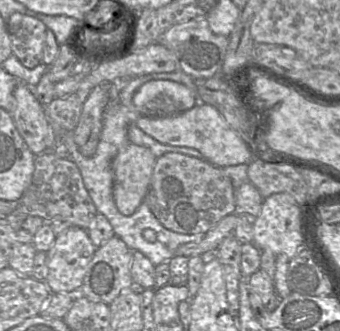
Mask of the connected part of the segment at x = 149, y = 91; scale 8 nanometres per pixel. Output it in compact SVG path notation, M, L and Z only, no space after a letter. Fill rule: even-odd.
M171 80L148 81L132 97L134 110L149 117L177 115L196 104L196 95L189 87Z

